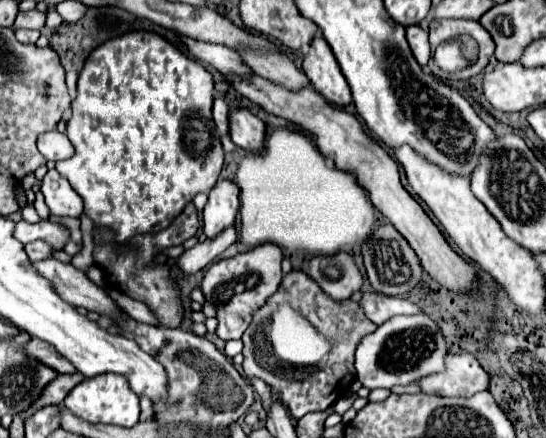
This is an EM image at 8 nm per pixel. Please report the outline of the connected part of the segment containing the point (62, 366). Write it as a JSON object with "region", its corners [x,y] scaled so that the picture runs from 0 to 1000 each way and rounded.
{"region":[[[57,772],[42,790],[42,799],[46,799],[49,813],[64,817],[68,826],[82,826],[82,836],[104,845],[108,854],[130,854],[130,849],[137,849],[137,840],[126,836],[126,826],[112,808],[104,808],[104,799],[97,799],[97,790],[90,790],[86,781],[71,781],[68,772]]]}

